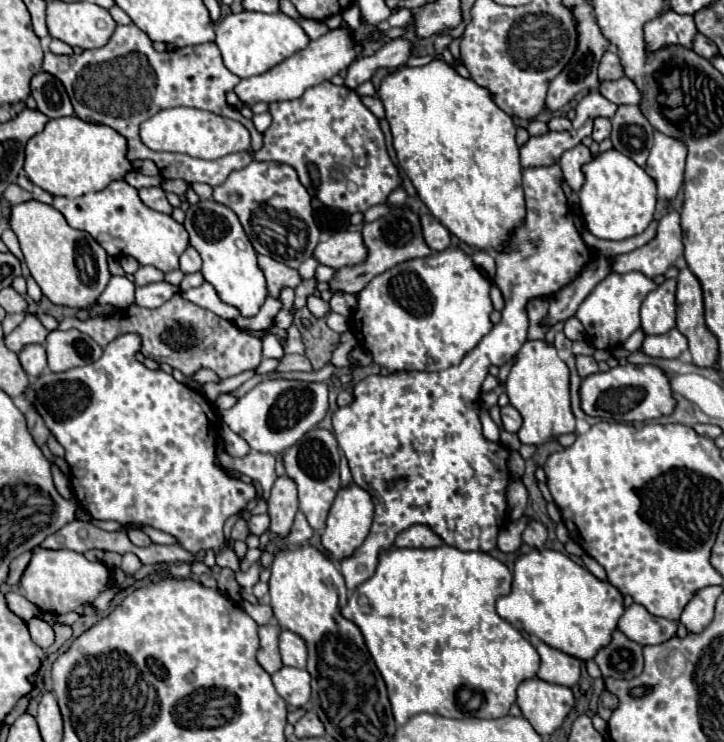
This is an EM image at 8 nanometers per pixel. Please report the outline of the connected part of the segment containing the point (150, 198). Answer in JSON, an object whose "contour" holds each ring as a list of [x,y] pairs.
{"contour":[[[159,187],[139,189],[139,197],[141,197],[141,201],[143,201],[149,209],[153,209],[153,211],[167,213],[167,215],[171,215],[171,211],[173,211],[171,203],[169,203],[169,201],[167,201],[167,197],[165,197],[165,191],[163,191],[163,189],[159,189]]]}

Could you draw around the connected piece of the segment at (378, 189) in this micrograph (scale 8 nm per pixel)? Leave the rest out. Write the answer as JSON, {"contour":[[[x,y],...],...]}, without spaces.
{"contour":[[[323,81],[315,87],[309,87],[299,99],[293,101],[279,101],[279,103],[269,103],[269,111],[273,115],[271,127],[263,133],[263,149],[255,153],[257,161],[277,161],[277,163],[287,163],[291,165],[299,181],[305,185],[305,189],[315,195],[321,203],[327,207],[341,209],[345,213],[357,213],[357,211],[367,211],[373,205],[385,203],[387,195],[401,187],[403,179],[399,175],[399,169],[391,161],[385,145],[385,135],[379,127],[377,117],[361,103],[359,95],[341,85],[333,85],[331,81]]]}

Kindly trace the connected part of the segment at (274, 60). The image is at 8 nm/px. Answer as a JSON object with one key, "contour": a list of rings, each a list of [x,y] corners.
{"contour":[[[255,11],[229,13],[225,19],[215,23],[215,33],[217,33],[215,43],[223,55],[225,67],[239,77],[261,75],[309,43],[309,37],[301,29],[301,25],[283,13],[273,15]]]}

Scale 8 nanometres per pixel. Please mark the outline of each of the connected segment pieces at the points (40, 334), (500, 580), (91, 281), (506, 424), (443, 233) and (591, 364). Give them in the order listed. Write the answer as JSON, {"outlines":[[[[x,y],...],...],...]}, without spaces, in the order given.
{"outlines":[[[[27,315],[25,321],[5,337],[5,343],[11,351],[19,353],[23,349],[23,345],[27,345],[27,343],[39,343],[39,345],[45,343],[47,335],[49,335],[49,331],[41,325],[41,321],[33,315]]],[[[439,545],[433,549],[391,547],[379,555],[379,565],[377,565],[375,575],[357,587],[357,591],[349,597],[347,605],[341,609],[341,615],[345,619],[351,619],[361,629],[361,633],[365,637],[365,645],[387,685],[387,697],[389,697],[391,711],[393,711],[397,725],[407,723],[407,719],[417,713],[435,713],[435,715],[453,717],[453,719],[463,719],[465,715],[475,715],[481,719],[497,719],[497,717],[505,717],[509,713],[509,707],[515,703],[517,685],[525,679],[535,677],[537,669],[539,669],[539,655],[537,655],[535,647],[515,627],[511,627],[505,619],[501,619],[495,611],[497,599],[501,595],[507,595],[507,591],[511,591],[511,579],[513,579],[511,571],[501,561],[493,559],[489,553],[481,553],[481,551],[465,553],[465,551],[459,551],[449,545]]],[[[35,199],[11,205],[9,227],[17,235],[25,263],[43,295],[47,295],[55,305],[77,309],[89,307],[97,301],[109,283],[111,273],[107,269],[107,253],[91,235],[73,229],[55,207]]],[[[511,405],[507,407],[501,407],[501,423],[503,423],[503,429],[509,431],[509,433],[517,433],[523,425],[523,419],[519,415],[519,411]]],[[[421,215],[421,227],[423,227],[423,237],[425,243],[431,247],[431,251],[443,251],[451,243],[449,231],[435,219],[433,215]]],[[[579,355],[579,357],[577,357],[577,371],[579,371],[579,375],[585,379],[587,375],[593,375],[593,373],[599,371],[599,369],[597,369],[597,361],[595,361],[593,357]]]]}

